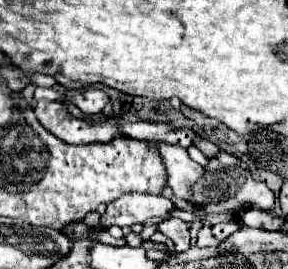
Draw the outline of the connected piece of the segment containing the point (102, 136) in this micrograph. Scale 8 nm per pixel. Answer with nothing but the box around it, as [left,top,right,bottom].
[33,100,119,144]

